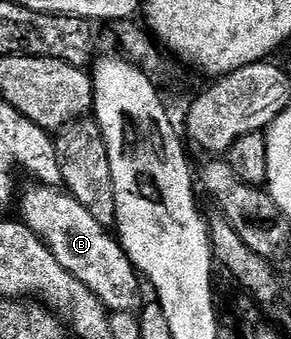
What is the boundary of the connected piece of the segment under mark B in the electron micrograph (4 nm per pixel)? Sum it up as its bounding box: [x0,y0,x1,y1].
[18,182,142,313]

